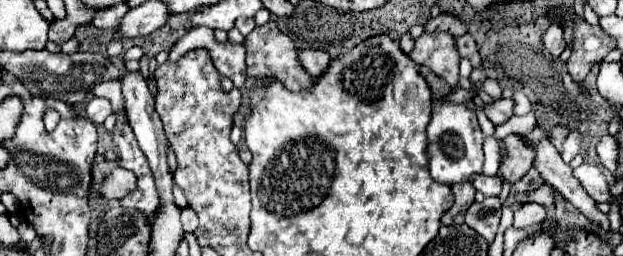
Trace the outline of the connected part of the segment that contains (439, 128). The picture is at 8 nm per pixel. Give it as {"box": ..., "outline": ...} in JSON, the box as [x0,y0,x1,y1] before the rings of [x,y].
{"box":[427,98,483,184],"outline":[[[445,98],[433,104],[433,116],[427,126],[429,136],[429,170],[433,180],[445,184],[467,182],[473,174],[483,170],[483,132],[479,128],[477,116],[465,104],[453,104]]]}

